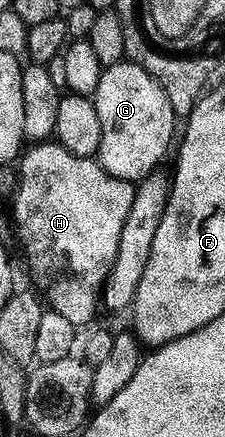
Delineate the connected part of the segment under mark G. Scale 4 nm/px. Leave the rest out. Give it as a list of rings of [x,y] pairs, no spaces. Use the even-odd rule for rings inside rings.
[[[128,60],[104,67],[97,90],[91,95],[95,112],[99,112],[99,148],[96,161],[111,176],[138,183],[154,173],[175,142],[173,129],[178,129],[179,118],[173,113],[167,92],[139,64]]]

